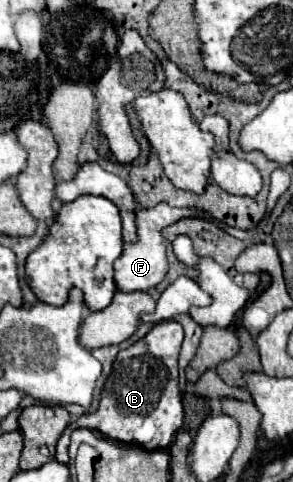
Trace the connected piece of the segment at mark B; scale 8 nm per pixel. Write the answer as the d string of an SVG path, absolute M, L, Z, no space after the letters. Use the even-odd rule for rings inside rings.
M165 321L155 325L143 339L133 343L129 349L119 351L113 371L107 377L103 391L101 391L101 403L95 413L81 415L73 423L69 423L57 443L55 459L59 463L69 461L69 437L75 429L85 427L85 429L95 429L103 433L109 439L121 441L121 443L131 443L133 433L141 423L151 417L157 431L151 441L147 441L143 447L145 449L167 449L173 443L175 433L183 425L183 403L181 403L181 393L179 393L179 369L177 369L177 357L183 341L183 329L181 323L177 321Z

